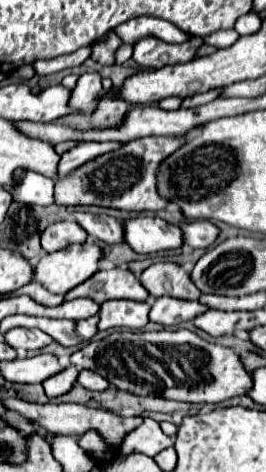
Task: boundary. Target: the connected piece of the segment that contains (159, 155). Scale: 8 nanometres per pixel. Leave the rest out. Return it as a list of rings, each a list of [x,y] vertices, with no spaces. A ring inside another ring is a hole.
[[[143,137],[133,139],[119,149],[99,155],[75,171],[71,171],[67,177],[57,179],[55,183],[55,203],[57,205],[99,205],[99,207],[113,207],[123,211],[161,211],[165,209],[167,201],[157,195],[157,183],[155,183],[155,171],[157,163],[171,155],[175,149],[179,149],[185,141],[179,137]]]

